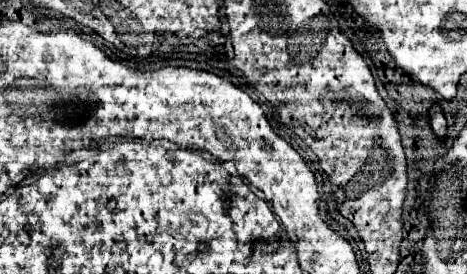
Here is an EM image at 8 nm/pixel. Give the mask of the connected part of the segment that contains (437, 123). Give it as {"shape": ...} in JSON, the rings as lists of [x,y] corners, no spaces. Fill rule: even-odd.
{"shape":[[[434,104],[434,106],[430,108],[428,116],[430,116],[430,126],[432,126],[434,134],[436,134],[440,140],[444,140],[444,136],[446,136],[446,118],[444,118],[444,114],[440,112],[438,104]]]}

